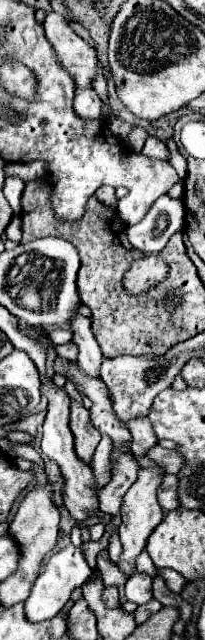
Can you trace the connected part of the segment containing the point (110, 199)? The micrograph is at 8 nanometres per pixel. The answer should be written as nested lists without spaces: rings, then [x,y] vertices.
[[[101,186],[95,192],[95,198],[99,202],[103,202],[105,206],[109,206],[109,208],[115,208],[115,204],[117,204],[117,196],[115,196],[115,188],[113,186]]]

